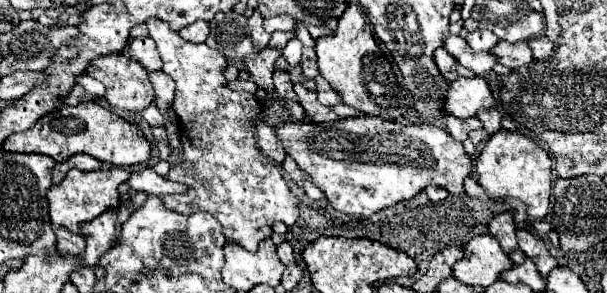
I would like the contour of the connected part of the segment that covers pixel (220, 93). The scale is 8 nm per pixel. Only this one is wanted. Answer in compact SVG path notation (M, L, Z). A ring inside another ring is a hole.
M150 18L146 26L164 62L162 70L176 82L174 112L180 118L178 132L180 132L180 142L182 142L182 158L178 164L170 168L166 178L172 182L182 182L184 186L190 186L186 194L172 194L172 196L158 196L158 198L170 210L180 212L180 214L196 214L196 212L212 214L222 224L224 236L228 240L242 244L242 248L246 248L248 252L254 252L258 250L258 244L262 240L272 236L274 222L284 222L286 226L292 226L298 218L298 198L290 192L278 166L270 162L270 158L264 156L262 150L256 146L254 124L256 120L260 120L262 106L252 94L234 92L228 88L228 80L224 78L224 70L228 62L226 58L222 58L222 54L218 54L218 50L206 44L196 46L192 42L186 42L178 32L170 30L170 26L158 18Z

